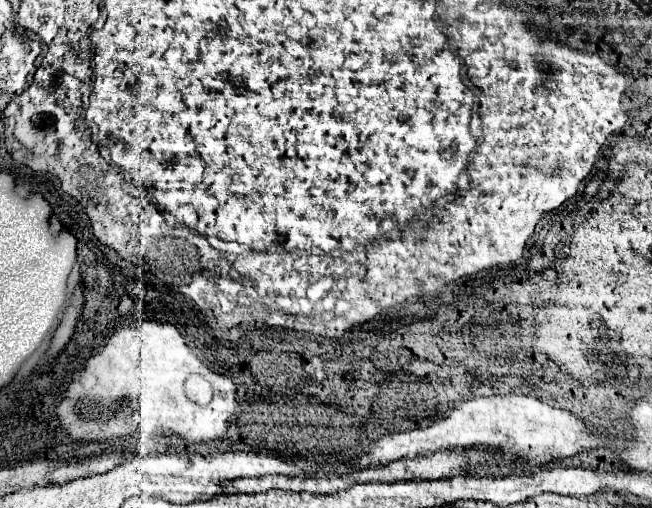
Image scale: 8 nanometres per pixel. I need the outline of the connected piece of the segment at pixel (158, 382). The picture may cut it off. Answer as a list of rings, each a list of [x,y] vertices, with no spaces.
[[[164,322],[164,326],[150,326],[150,330],[118,330],[114,332],[112,340],[108,340],[108,344],[94,356],[90,356],[84,364],[84,368],[80,372],[76,372],[72,376],[72,382],[70,386],[66,388],[66,394],[64,398],[60,400],[60,404],[56,406],[56,418],[62,426],[62,430],[76,442],[104,442],[104,444],[116,444],[118,440],[126,440],[138,432],[164,432],[164,434],[170,434],[174,438],[180,438],[184,444],[202,444],[202,442],[212,442],[212,440],[218,440],[218,438],[224,438],[228,428],[230,428],[230,422],[236,418],[240,410],[240,402],[238,402],[238,384],[232,380],[232,378],[226,378],[222,374],[216,374],[212,372],[184,342],[180,330],[176,330],[172,326],[172,322]]]

